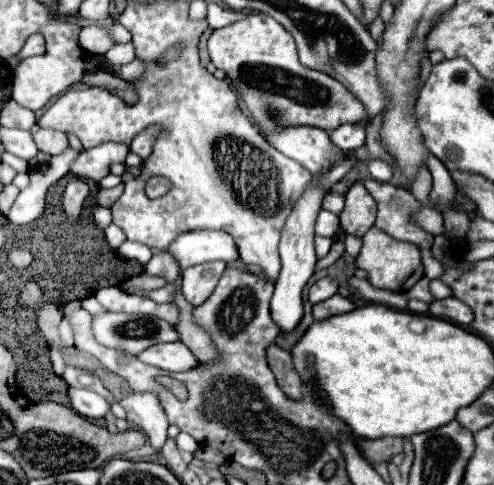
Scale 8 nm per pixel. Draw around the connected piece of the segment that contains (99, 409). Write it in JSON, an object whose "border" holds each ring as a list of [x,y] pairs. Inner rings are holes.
{"border":[[[69,388],[69,398],[73,410],[85,418],[103,418],[107,412],[111,412],[111,404],[89,388]]]}

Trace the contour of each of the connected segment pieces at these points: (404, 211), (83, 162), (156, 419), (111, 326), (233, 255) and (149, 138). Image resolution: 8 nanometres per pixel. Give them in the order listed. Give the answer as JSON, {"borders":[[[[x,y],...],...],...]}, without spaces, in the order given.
{"borders":[[[[365,180],[363,184],[373,198],[387,198],[387,204],[379,202],[379,212],[375,222],[379,230],[393,236],[395,240],[413,242],[419,248],[431,248],[433,234],[421,230],[415,222],[409,220],[409,214],[413,214],[421,206],[409,190],[377,180]]],[[[103,142],[91,150],[81,152],[71,168],[69,174],[77,176],[77,178],[87,178],[93,182],[103,180],[109,174],[109,164],[111,162],[125,162],[129,154],[129,146],[121,144],[121,142]]],[[[131,392],[119,402],[127,410],[127,418],[143,428],[151,446],[161,450],[167,440],[169,420],[155,392]]],[[[97,314],[93,316],[93,334],[101,344],[131,354],[161,342],[179,340],[177,330],[169,322],[143,314]]],[[[221,230],[185,232],[169,246],[169,252],[179,260],[181,270],[213,260],[223,260],[227,264],[239,260],[235,240]]],[[[155,130],[141,132],[141,136],[137,136],[131,142],[131,152],[141,156],[141,158],[147,158],[151,154],[151,148],[153,148],[153,136],[155,136]]]]}

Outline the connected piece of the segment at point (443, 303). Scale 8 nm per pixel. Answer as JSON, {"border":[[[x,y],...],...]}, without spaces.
{"border":[[[445,298],[435,300],[429,304],[429,314],[435,318],[443,318],[449,322],[455,322],[459,326],[469,326],[473,322],[473,312],[457,298]]]}

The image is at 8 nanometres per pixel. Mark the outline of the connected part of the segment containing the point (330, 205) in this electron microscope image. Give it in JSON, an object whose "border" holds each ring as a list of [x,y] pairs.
{"border":[[[329,192],[325,198],[323,198],[323,208],[333,212],[333,214],[339,214],[341,208],[343,208],[343,202],[345,202],[345,194],[337,194],[337,192]]]}

